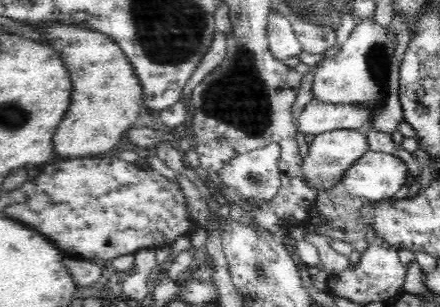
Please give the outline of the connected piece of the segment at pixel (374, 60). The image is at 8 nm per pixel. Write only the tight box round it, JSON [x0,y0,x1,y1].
[311,18,403,134]

